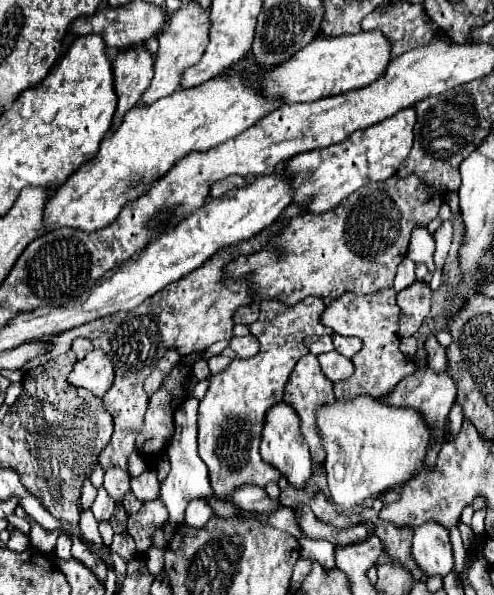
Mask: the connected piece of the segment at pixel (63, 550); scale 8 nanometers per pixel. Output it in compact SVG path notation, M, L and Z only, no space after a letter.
M60 535L58 537L58 541L56 541L56 555L60 557L60 559L70 559L72 555L70 555L70 547L72 547L72 541L70 541L70 537L68 535Z

